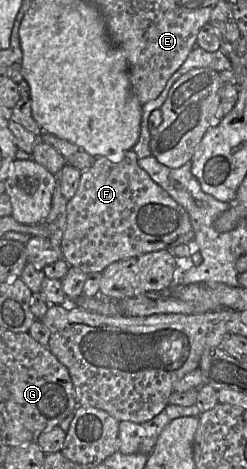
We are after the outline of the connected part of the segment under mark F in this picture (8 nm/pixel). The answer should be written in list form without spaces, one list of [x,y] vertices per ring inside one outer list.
[[[134,150],[123,153],[118,161],[108,157],[96,158],[94,165],[82,171],[76,194],[67,202],[66,228],[61,241],[65,261],[84,273],[103,272],[116,261],[129,259],[159,250],[172,250],[194,240],[188,212],[139,166]]]

